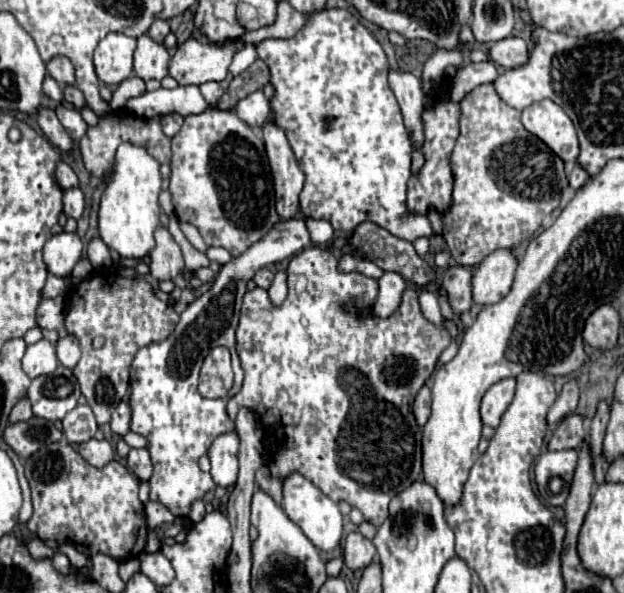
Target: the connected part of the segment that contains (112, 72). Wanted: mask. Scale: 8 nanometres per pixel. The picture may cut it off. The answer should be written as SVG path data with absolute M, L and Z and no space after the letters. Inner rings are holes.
M110 32L94 50L94 66L100 82L116 86L132 74L132 54L136 50L136 38Z

